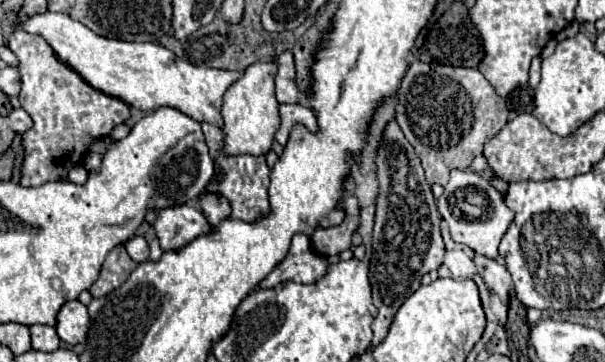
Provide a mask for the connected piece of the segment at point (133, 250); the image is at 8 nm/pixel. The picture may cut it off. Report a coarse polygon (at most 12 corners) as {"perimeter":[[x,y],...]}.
{"perimeter":[[140,235],[126,241],[126,251],[136,263],[148,259],[148,243]]}

